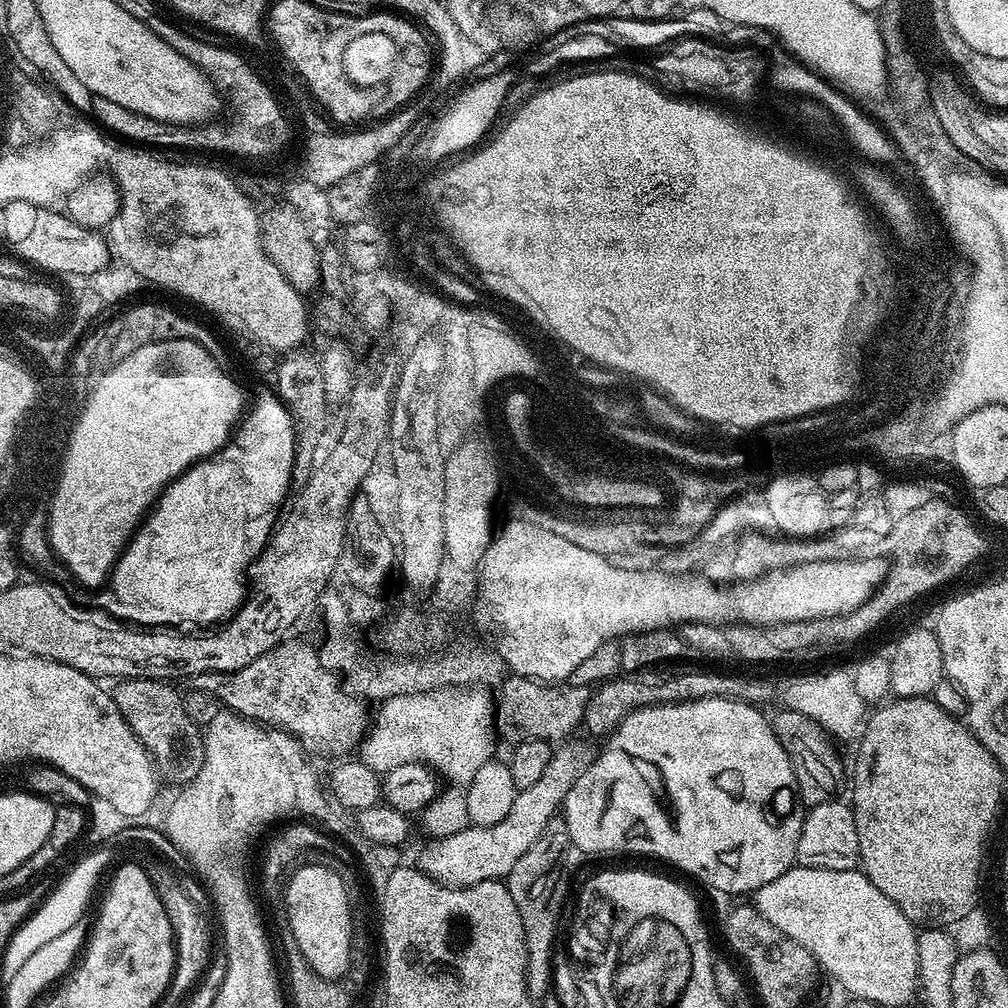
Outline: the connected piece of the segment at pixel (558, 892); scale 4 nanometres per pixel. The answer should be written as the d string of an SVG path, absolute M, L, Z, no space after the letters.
M557 814L550 822L546 822L546 830L540 835L538 842L534 842L534 846L530 846L530 850L526 850L526 854L522 854L518 862L514 862L514 870L510 870L510 874L506 877L510 898L514 898L514 906L518 906L518 918L522 918L522 930L528 951L526 982L528 993L533 998L541 998L540 996L546 995L553 987L553 951L558 944L556 943L556 927L560 924L560 911L564 908L564 895L568 892L568 872L564 869L564 859L567 858L571 848L572 839L566 822L563 815Z

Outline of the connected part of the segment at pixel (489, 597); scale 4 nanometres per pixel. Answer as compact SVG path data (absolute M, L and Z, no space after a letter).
M512 520L504 529L497 531L493 535L492 541L488 543L488 549L484 551L484 563L482 565L483 595L482 604L478 614L485 622L490 622L495 635L499 639L499 645L494 649L495 655L500 655L508 663L509 673L526 676L530 680L541 682L564 682L567 681L574 670L578 670L578 665L586 662L590 654L605 647L604 640L615 641L617 638L625 637L633 633L645 633L656 629L671 629L679 626L685 621L699 621L702 624L723 625L725 622L740 621L748 625L771 626L774 624L785 624L790 620L823 620L829 616L842 616L846 612L854 612L865 607L864 603L872 596L872 591L876 592L878 585L885 579L886 564L880 558L816 558L811 562L805 562L787 570L773 570L761 579L750 580L739 585L737 592L719 592L715 583L709 582L700 576L689 575L687 578L677 578L670 573L658 571L642 571L622 569L611 565L607 556L599 556L584 550L580 546L568 542L559 531L551 532L548 528L543 528L540 524L531 524L528 520Z

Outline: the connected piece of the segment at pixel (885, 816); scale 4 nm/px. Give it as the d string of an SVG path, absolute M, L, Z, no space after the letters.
M915 696L914 698L896 698L891 702L893 704L881 703L876 708L877 712L867 717L862 735L855 745L857 746L856 765L852 768L850 807L854 814L854 826L858 830L859 867L865 878L874 886L878 886L878 890L882 890L882 894L886 894L886 898L890 898L890 902L894 902L894 906L898 906L898 910L902 910L902 914L906 914L906 918L913 924L918 925L921 921L956 920L961 913L967 912L969 904L972 904L980 845L989 816L992 814L992 807L996 802L996 765L989 760L985 747L982 746L982 742L978 742L978 738L972 733L967 723L963 719L946 714L946 710L942 710L942 706L938 706L931 698Z

